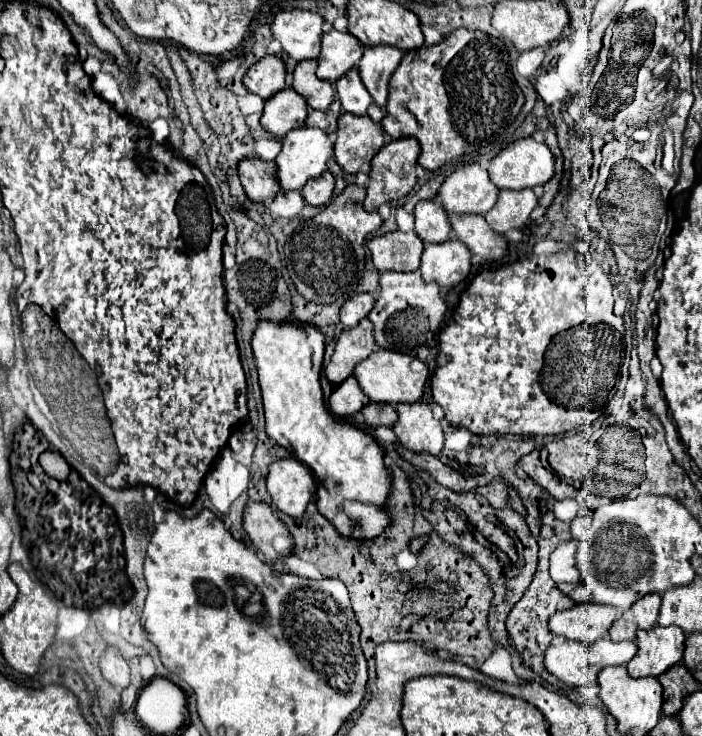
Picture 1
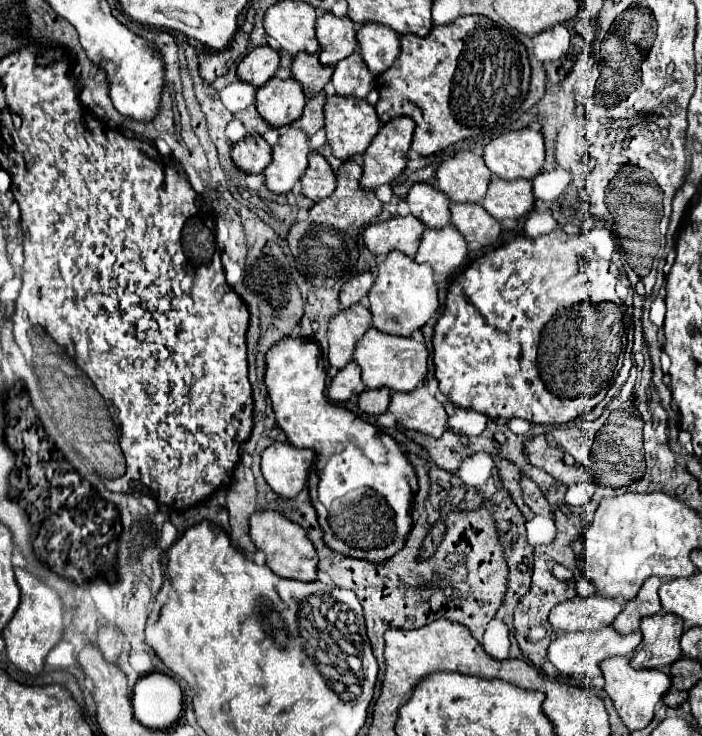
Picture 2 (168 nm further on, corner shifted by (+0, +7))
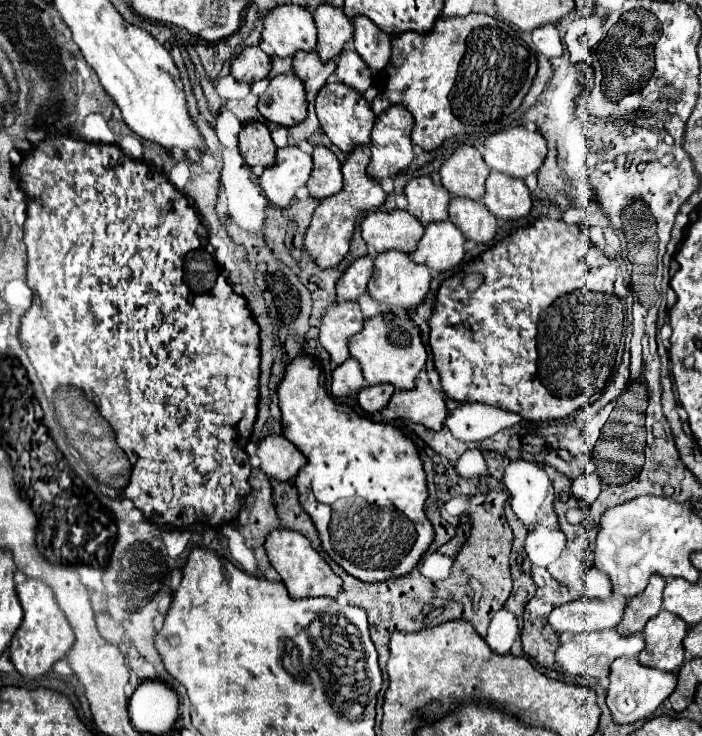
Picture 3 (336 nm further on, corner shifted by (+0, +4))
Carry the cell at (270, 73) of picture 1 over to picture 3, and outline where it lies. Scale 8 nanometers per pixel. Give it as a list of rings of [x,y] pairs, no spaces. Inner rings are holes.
[[[250,46],[244,48],[232,62],[230,72],[238,82],[244,84],[254,84],[256,80],[262,80],[268,76],[272,64],[270,64],[270,56],[262,52],[260,46]]]

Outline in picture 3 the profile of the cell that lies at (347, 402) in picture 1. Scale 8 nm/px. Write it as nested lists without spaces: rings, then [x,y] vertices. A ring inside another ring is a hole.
[[[348,358],[332,372],[332,394],[334,396],[350,396],[366,386],[360,364],[354,358]]]

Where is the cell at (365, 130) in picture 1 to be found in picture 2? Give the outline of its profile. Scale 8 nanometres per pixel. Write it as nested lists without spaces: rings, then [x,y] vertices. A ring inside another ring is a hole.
[[[332,95],[332,97],[326,99],[324,117],[326,117],[324,129],[326,129],[326,135],[328,135],[328,143],[332,147],[334,157],[338,157],[340,161],[352,159],[354,155],[362,155],[380,131],[380,119],[376,115],[376,109],[366,99]]]

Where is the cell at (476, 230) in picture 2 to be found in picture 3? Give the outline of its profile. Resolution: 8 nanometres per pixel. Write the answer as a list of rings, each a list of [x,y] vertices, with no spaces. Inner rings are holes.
[[[452,198],[448,218],[462,230],[468,240],[490,242],[496,236],[496,218],[478,200]]]

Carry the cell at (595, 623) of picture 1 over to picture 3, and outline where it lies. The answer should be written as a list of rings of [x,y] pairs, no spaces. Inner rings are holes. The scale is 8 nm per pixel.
[[[578,598],[568,604],[562,604],[552,610],[550,626],[562,632],[592,632],[616,628],[624,616],[624,604],[616,598],[596,600],[596,598]]]

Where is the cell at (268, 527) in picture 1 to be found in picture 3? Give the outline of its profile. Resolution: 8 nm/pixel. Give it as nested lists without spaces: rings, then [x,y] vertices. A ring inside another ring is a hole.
[[[272,530],[266,538],[266,554],[270,558],[270,564],[276,568],[276,572],[282,576],[282,582],[288,590],[288,594],[298,598],[312,598],[312,596],[326,596],[336,598],[342,590],[342,580],[332,572],[332,568],[326,564],[326,560],[310,546],[308,538],[294,532],[294,530]]]

